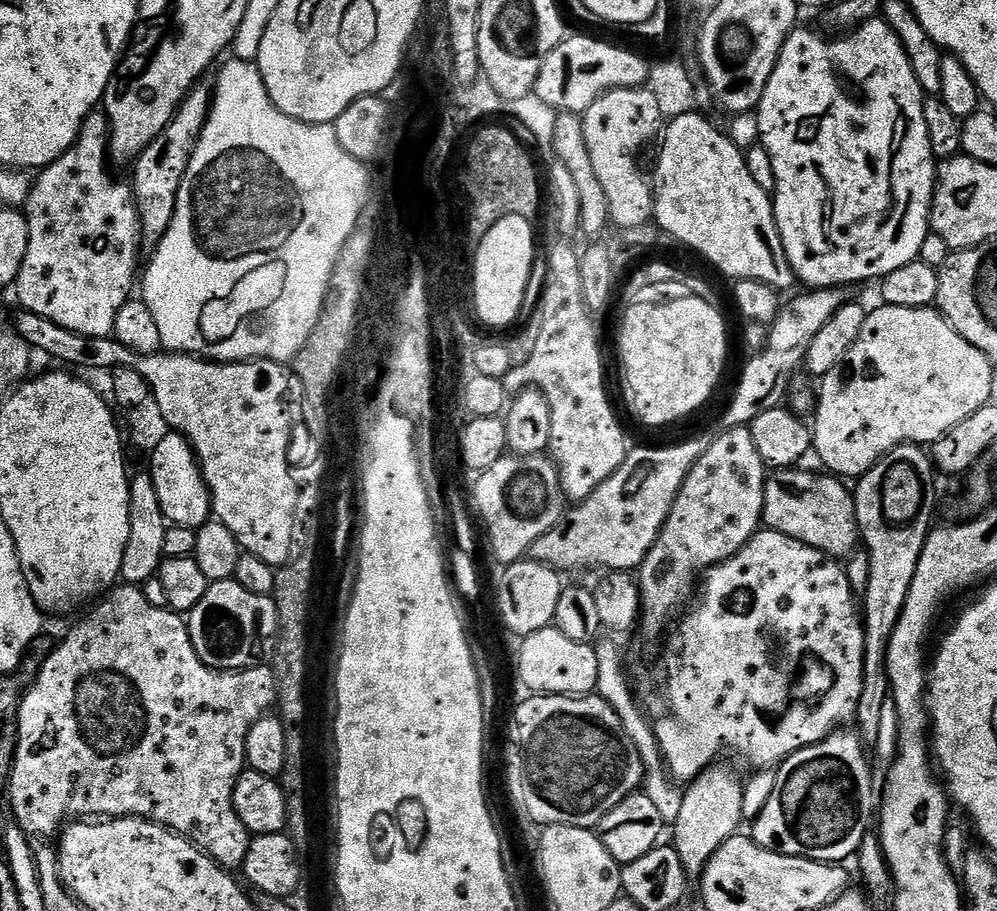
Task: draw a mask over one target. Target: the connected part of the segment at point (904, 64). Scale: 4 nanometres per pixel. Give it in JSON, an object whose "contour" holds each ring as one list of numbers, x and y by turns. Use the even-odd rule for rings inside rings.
{"contour":[[875,18,836,35,838,36,823,36,820,32,811,32,804,26,797,26,782,46,782,54,774,66,774,74,770,74,760,106,754,113,756,128,760,131,759,143,774,162,776,191,772,196,772,213,776,215,776,229,797,281,812,290,853,286,852,284,860,284,863,280,879,282,886,274,894,274,894,270,917,260,922,250,922,242,926,242,930,231,932,195,936,192,938,175,938,161,932,153,930,134,926,130,926,94,920,89,914,66,910,66,910,58,898,34,894,34,892,27,882,18]]}

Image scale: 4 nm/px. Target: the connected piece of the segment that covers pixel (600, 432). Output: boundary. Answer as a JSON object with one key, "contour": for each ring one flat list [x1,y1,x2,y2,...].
{"contour":[[556,244,549,250,538,311,541,330,537,344,528,359,513,366,503,378,508,393,538,388,550,402,550,456,560,472,560,488,572,502,594,494,622,466,630,451,624,428,608,401,600,336,592,321,593,313,583,298,580,258,581,253,568,244]]}

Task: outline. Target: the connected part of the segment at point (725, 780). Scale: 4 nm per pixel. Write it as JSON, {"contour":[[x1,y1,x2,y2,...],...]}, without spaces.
{"contour":[[713,766,705,770,697,780,687,785,682,798,682,810,678,814,678,822,671,825,671,843,676,849,678,858,682,858,682,866,689,877,698,878,704,868,714,858,714,854,732,836,741,831,740,824,745,823,742,814,742,794,745,781,739,780,728,768]]}

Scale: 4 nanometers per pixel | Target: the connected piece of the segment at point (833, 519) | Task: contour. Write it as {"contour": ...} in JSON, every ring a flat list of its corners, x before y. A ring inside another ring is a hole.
{"contour":[[776,470,764,481,765,529,785,532,806,546,814,546,833,558,847,558,861,543,860,528,856,525,856,497,843,479,820,472]]}

